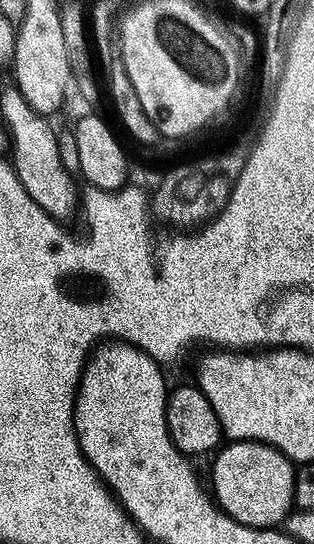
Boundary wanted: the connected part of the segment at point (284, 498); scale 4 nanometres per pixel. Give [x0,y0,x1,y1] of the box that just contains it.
[210,440,296,528]

